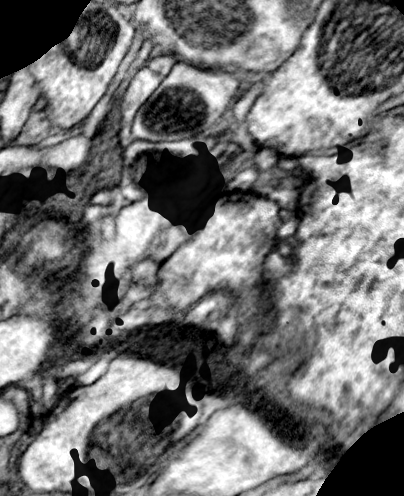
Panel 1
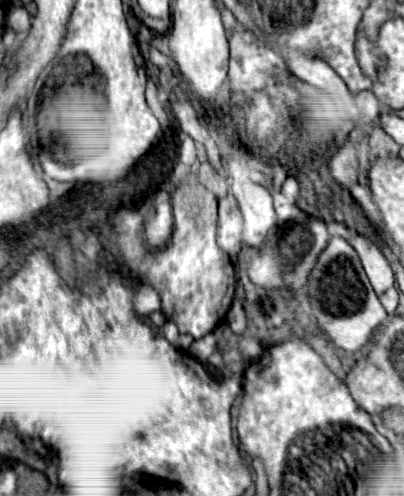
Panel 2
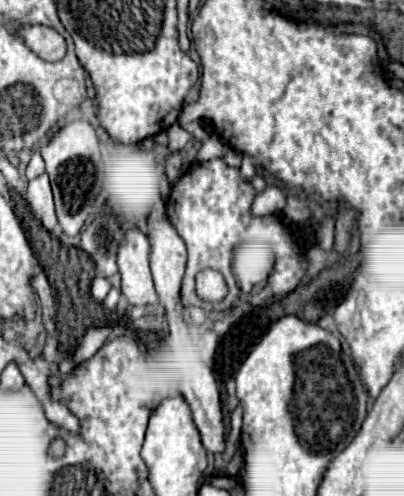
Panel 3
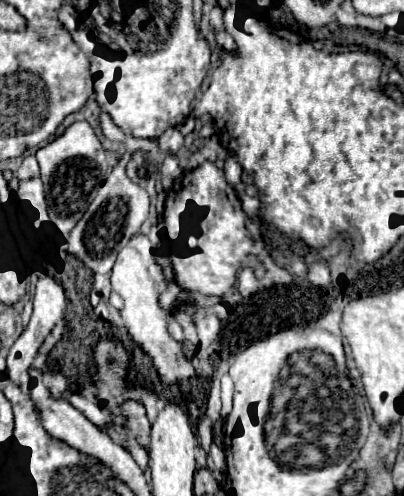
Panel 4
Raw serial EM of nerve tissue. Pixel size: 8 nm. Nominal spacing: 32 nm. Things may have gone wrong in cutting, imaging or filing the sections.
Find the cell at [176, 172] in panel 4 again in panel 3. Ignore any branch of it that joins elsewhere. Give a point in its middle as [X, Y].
[174, 164]

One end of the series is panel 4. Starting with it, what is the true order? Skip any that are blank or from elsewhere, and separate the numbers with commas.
4, 1, 2, 3

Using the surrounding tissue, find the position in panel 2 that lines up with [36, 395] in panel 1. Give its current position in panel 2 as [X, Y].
[154, 41]

